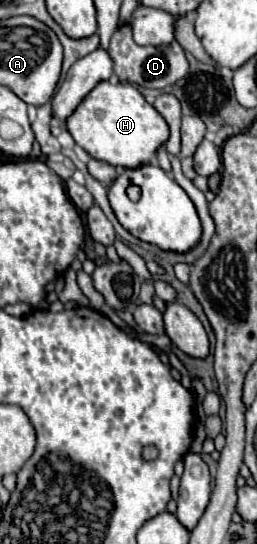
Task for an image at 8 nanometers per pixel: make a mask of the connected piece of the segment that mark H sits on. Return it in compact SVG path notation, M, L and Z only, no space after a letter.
M99 82L91 90L91 94L87 94L87 98L83 98L83 102L75 108L75 114L65 120L65 124L73 140L85 152L111 166L123 168L137 168L149 164L157 148L169 138L169 126L163 116L129 82Z

